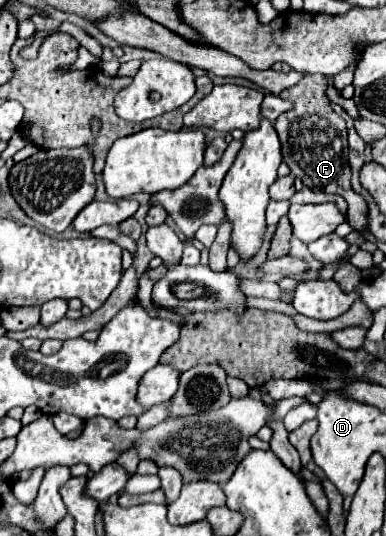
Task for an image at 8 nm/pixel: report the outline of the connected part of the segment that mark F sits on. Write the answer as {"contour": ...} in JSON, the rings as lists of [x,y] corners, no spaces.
{"contour":[[[309,74],[297,86],[285,88],[279,96],[293,102],[287,114],[275,120],[275,130],[281,140],[283,162],[291,168],[307,188],[325,194],[341,194],[347,200],[347,222],[353,229],[367,230],[368,207],[361,196],[351,190],[351,170],[347,162],[347,128],[345,120],[339,118],[329,106],[327,98],[327,78],[323,74]]]}

